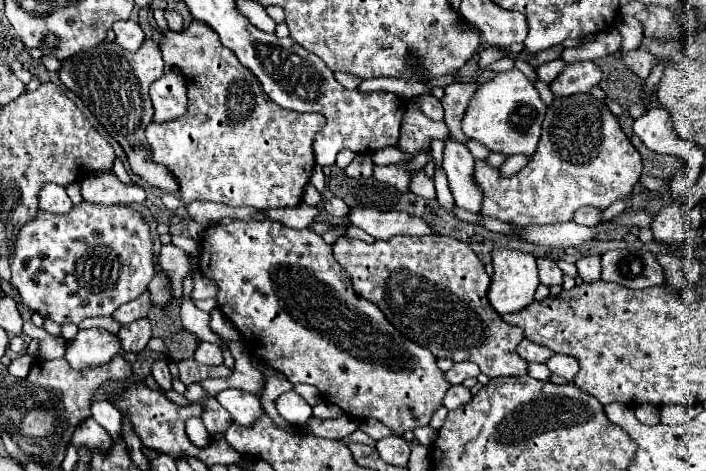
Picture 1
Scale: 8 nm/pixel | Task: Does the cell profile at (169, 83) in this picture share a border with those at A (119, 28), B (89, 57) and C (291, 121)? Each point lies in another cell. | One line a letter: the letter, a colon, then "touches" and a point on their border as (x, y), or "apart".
A: apart
B: touches (150, 101)
C: touches (187, 103)

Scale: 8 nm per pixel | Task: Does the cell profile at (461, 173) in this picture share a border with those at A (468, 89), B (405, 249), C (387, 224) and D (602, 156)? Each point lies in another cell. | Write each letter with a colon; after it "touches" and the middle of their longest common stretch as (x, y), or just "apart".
A: touches (456, 140)
B: apart
C: apart
D: touches (477, 185)

